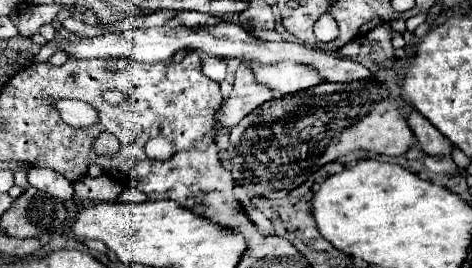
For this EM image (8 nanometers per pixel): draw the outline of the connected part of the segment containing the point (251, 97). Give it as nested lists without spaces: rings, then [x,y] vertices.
[[[241,64],[235,72],[235,82],[231,94],[221,102],[219,110],[215,112],[215,122],[223,128],[231,128],[239,124],[249,112],[253,112],[263,102],[271,100],[273,92],[267,86],[261,86],[253,80],[251,70]]]

